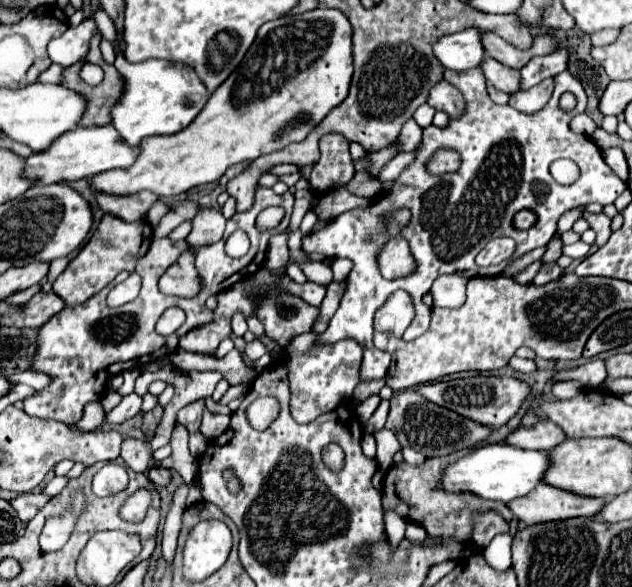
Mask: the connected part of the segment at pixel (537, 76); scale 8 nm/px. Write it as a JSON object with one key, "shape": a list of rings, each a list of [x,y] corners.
{"shape":[[[557,50],[555,54],[545,54],[545,56],[535,56],[527,66],[521,70],[521,90],[529,90],[531,86],[543,82],[545,78],[553,78],[559,72],[567,68],[567,56],[569,50]]]}

